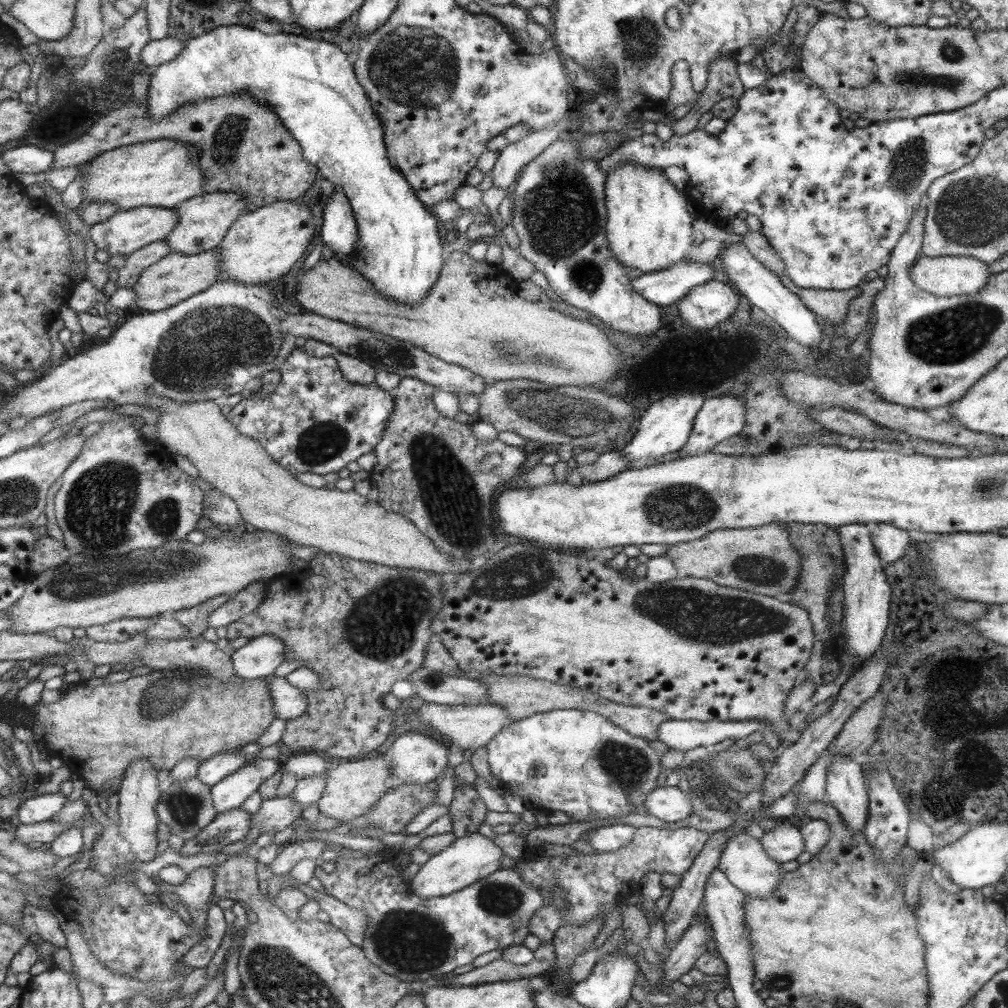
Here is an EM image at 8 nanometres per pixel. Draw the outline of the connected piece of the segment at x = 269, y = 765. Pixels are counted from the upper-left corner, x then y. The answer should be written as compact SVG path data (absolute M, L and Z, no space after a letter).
M253 758L251 763L210 786L215 815L238 808L247 796L258 790L265 779L281 771L281 765L282 759Z

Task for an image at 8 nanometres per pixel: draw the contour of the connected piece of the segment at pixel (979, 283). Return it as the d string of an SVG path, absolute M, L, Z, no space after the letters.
M919 255L917 260L913 261L909 274L912 275L912 281L921 290L928 291L929 294L937 295L938 297L952 297L959 296L959 294L975 294L975 292L983 288L990 272L988 263L969 256L947 255L928 257Z

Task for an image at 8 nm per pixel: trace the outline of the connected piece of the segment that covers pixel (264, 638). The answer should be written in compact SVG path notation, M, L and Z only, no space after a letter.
M261 634L230 653L235 674L245 680L270 677L285 660L283 642L275 636Z

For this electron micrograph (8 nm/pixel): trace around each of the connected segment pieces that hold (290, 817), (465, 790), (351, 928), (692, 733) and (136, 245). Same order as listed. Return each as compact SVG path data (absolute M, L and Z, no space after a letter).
M290 795L262 799L259 810L255 814L250 814L249 828L258 827L261 833L277 833L300 818L301 813L299 806L291 800Z
M459 784L454 786L448 816L453 826L452 836L457 839L478 832L478 826L484 822L485 805L474 786Z
M297 884L297 889L305 897L307 896L309 900L314 900L319 904L319 910L327 914L330 918L330 923L340 931L344 931L349 942L356 944L360 948L361 943L363 943L365 929L367 929L367 916L361 910L345 906L343 902L337 901L324 891L315 892L315 890L307 887Z
M667 720L661 724L657 740L673 750L691 750L697 746L708 749L721 740L739 740L751 732L761 731L765 724L761 720L737 720L719 722L719 720Z
M141 206L133 208L133 210L118 210L109 220L93 224L89 232L92 242L99 250L104 250L111 255L125 254L128 257L135 250L139 250L151 242L163 241L165 237L169 236L169 233L173 232L179 220L180 215L177 214L177 210Z

